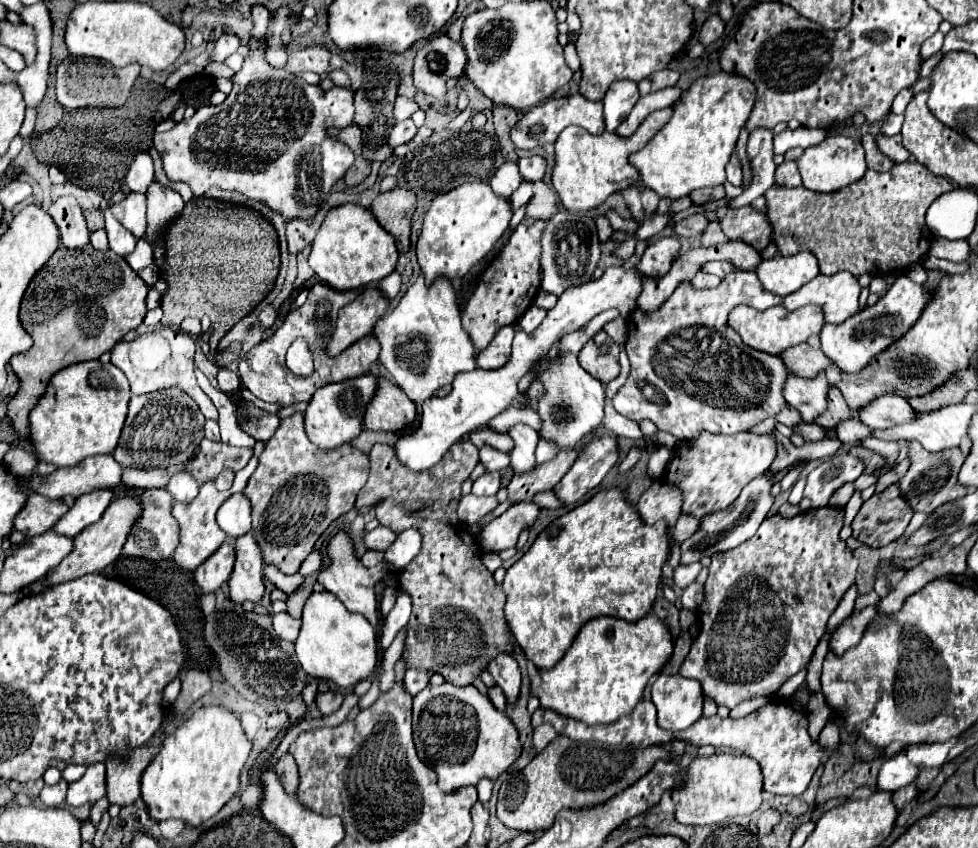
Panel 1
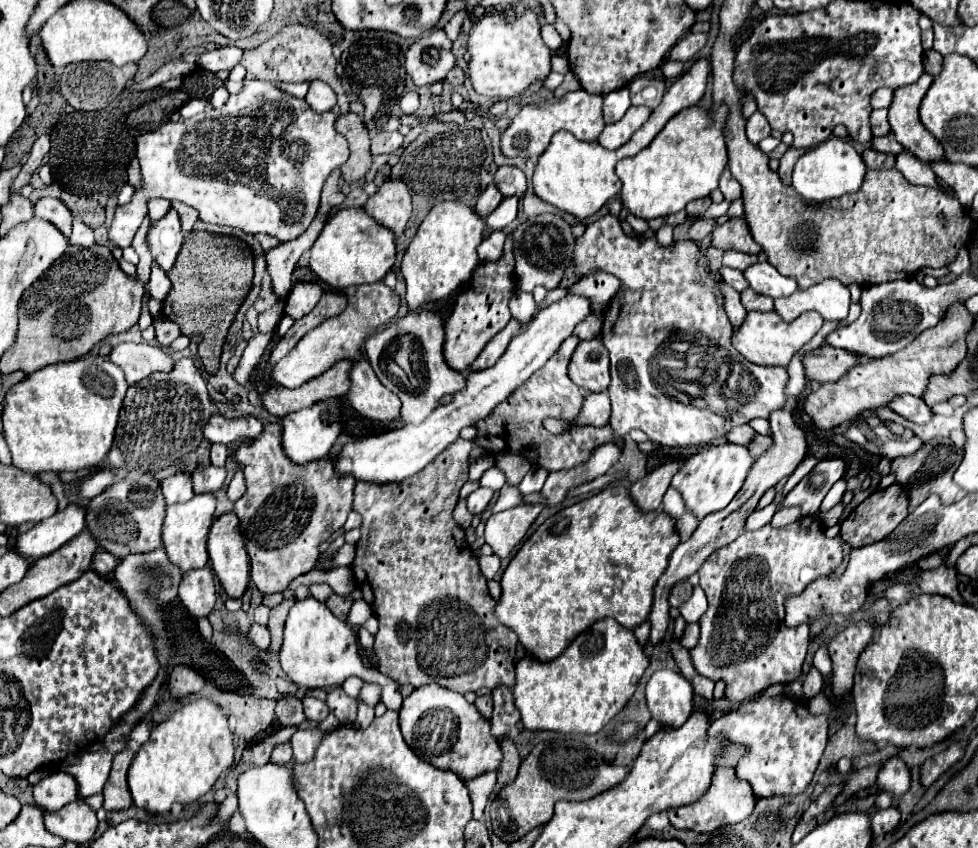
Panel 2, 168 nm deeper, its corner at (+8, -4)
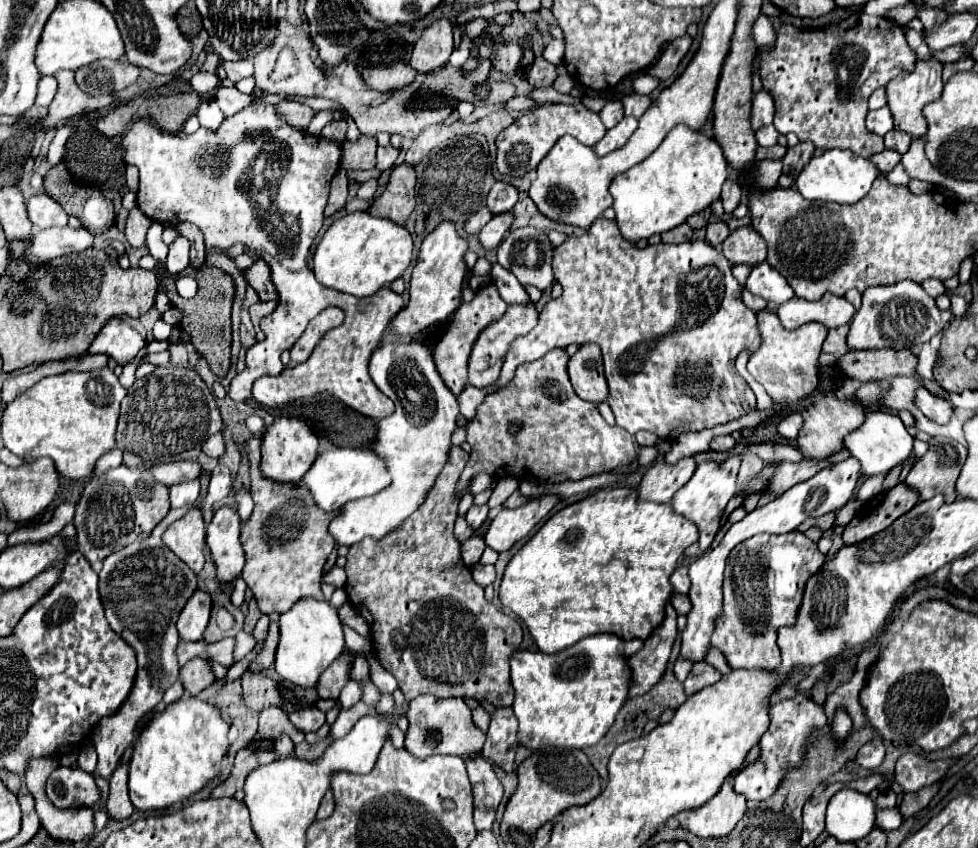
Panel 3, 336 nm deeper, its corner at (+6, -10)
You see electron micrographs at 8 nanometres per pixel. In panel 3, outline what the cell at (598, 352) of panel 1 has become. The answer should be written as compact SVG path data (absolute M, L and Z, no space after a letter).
M582 344L568 362L568 374L576 394L584 400L600 404L608 398L604 362L598 344Z

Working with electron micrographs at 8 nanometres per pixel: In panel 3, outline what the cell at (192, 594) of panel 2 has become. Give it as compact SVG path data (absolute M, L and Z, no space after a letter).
M196 590L190 600L186 602L186 606L180 612L180 618L176 622L180 638L182 640L202 640L202 634L206 630L208 618L210 618L210 610L212 610L212 598L208 592L204 590Z

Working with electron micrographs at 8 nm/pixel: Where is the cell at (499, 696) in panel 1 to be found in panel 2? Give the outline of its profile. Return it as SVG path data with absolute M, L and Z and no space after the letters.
M478 696L474 704L476 704L478 712L480 712L484 718L490 718L490 716L492 716L492 696Z

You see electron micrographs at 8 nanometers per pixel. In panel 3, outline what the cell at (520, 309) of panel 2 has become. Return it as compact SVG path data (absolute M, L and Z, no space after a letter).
M494 264L492 272L490 272L490 278L496 282L498 292L500 292L502 300L506 304L510 304L510 306L528 306L528 304L532 304L532 300L530 300L528 292L524 290L524 286L506 268Z

